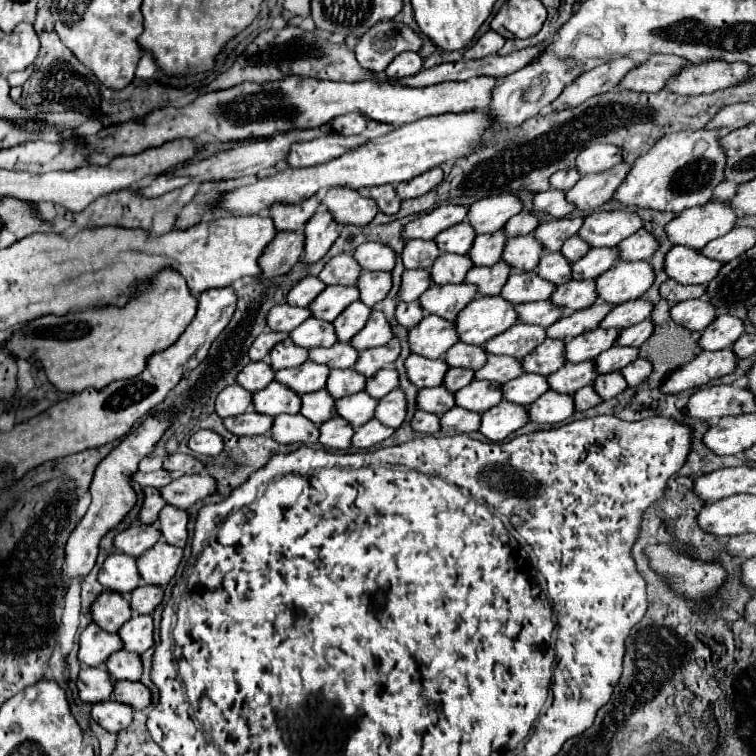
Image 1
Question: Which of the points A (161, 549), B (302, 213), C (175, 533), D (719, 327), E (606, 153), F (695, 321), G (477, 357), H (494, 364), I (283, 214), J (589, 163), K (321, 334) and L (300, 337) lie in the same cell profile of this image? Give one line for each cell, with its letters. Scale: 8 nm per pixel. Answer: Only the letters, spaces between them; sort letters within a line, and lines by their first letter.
A
B I
C
D
E J
F
G
H
K L

